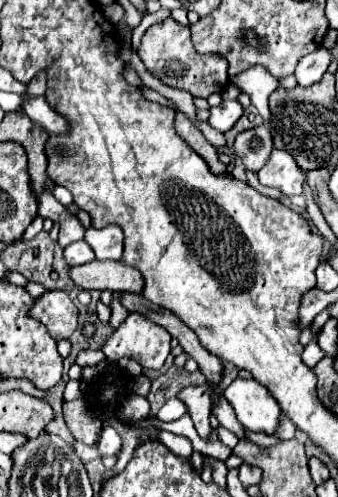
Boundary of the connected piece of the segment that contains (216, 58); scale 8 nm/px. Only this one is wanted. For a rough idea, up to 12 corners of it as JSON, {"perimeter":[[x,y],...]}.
{"perimeter":[[166,18],[138,48],[148,72],[196,98],[222,92],[228,62],[198,54]]}

